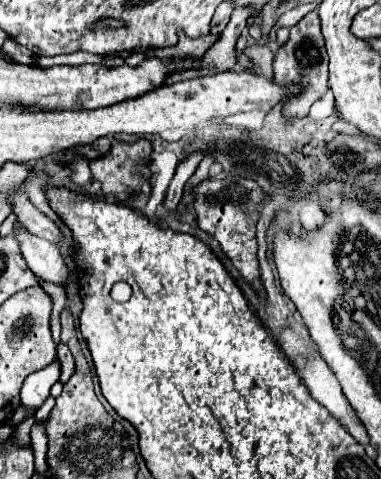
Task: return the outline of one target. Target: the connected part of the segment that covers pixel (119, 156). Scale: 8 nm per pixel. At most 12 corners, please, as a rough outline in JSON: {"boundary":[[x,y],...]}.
{"boundary":[[112,142],[92,160],[104,192],[138,192],[150,180],[152,144]]}

